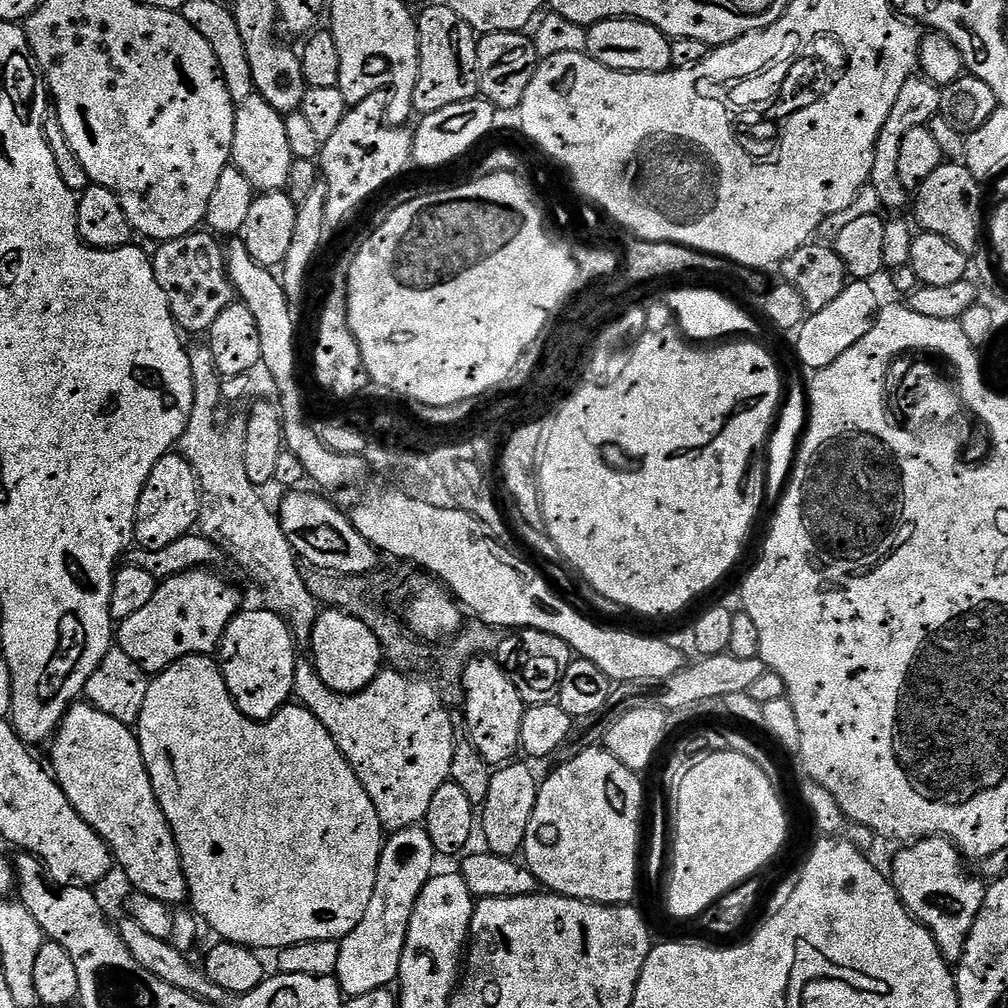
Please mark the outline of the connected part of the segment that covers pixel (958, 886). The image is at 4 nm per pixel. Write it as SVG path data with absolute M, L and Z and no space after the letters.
M926 836L923 840L917 840L901 848L904 849L892 860L890 879L893 888L900 895L900 901L904 903L905 908L912 913L912 917L928 929L945 960L960 961L968 941L968 934L976 921L976 915L982 910L986 891L985 881L971 880L968 877L968 872L964 869L965 857L946 836Z

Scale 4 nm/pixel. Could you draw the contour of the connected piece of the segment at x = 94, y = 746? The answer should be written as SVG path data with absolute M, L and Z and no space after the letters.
M77 702L60 719L60 726L50 741L50 747L50 771L56 783L74 810L78 810L83 820L104 839L113 861L124 871L125 878L132 883L131 887L142 894L151 894L153 898L158 898L158 902L166 902L170 906L183 905L188 898L188 887L178 854L176 835L172 833L170 822L166 822L166 814L162 814L162 806L154 794L154 786L150 782L135 731L129 725L118 722L118 718L102 714L102 710L93 704Z

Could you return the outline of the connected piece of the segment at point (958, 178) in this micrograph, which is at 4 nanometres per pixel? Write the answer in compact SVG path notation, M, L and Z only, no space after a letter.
M942 162L926 182L914 192L914 208L916 204L916 220L923 231L938 234L946 238L946 242L954 242L958 250L969 254L982 244L982 233L986 228L986 208L984 200L980 197L981 181L970 174L970 170L960 162Z

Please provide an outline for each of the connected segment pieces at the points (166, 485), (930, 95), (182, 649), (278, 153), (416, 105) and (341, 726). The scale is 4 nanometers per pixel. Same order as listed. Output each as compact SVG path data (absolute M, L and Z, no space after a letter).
M179 454L163 456L138 498L136 511L136 530L134 540L141 548L158 550L178 542L178 538L189 535L197 527L200 519L200 487L192 467Z
M913 74L898 90L898 98L894 101L894 110L890 110L890 118L882 126L882 134L878 134L878 142L874 146L874 166L870 166L870 184L878 194L881 205L885 209L904 210L909 207L910 189L904 185L898 174L898 146L902 146L902 138L910 134L910 130L923 128L933 116L940 115L941 85L930 82L923 74Z
M189 570L161 579L157 583L154 598L150 598L150 602L146 602L146 606L142 606L138 614L130 614L130 618L119 621L118 646L126 654L130 654L130 658L134 658L134 662L138 662L144 672L159 674L184 656L207 656L219 649L226 626L241 611L242 604L239 590L212 572L215 571Z
M253 94L236 106L234 142L231 163L252 183L257 193L279 192L287 189L290 178L290 142L286 138L284 116L266 98Z
M446 2L432 4L416 21L418 38L418 82L414 86L412 106L417 113L446 110L454 102L475 100L480 96L478 74L478 33Z
M300 658L294 674L294 696L303 707L310 709L314 718L330 730L330 738L342 750L350 762L358 782L370 794L374 810L378 810L380 825L389 833L419 825L427 817L430 802L438 794L438 786L449 783L451 759L454 757L456 741L452 734L453 713L440 701L435 683L424 681L412 674L395 670L381 670L362 692L335 692L322 682L311 659Z

